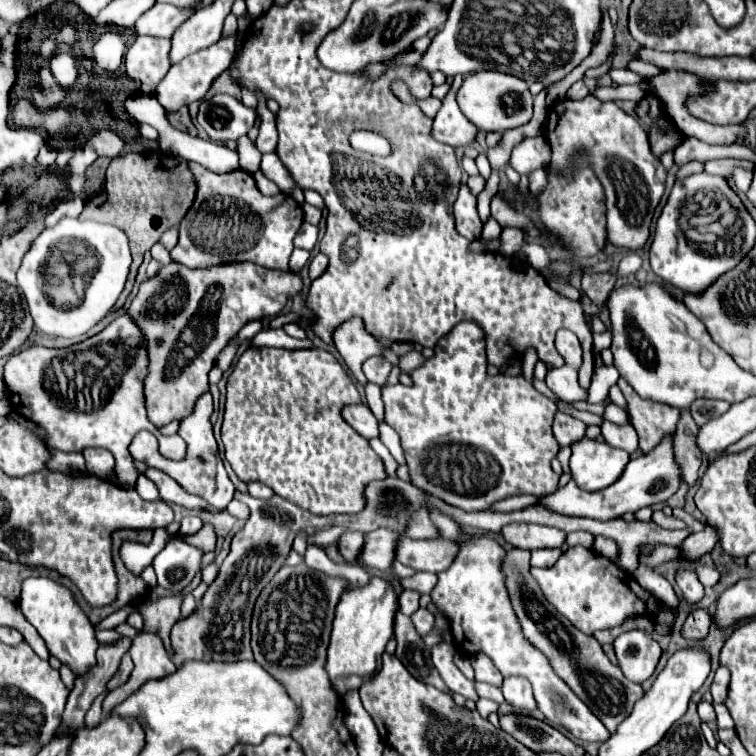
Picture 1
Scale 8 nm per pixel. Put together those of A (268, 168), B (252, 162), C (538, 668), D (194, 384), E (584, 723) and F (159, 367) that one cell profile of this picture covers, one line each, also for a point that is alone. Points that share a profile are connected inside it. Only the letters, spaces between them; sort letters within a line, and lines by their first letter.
A
B
C E
D F

